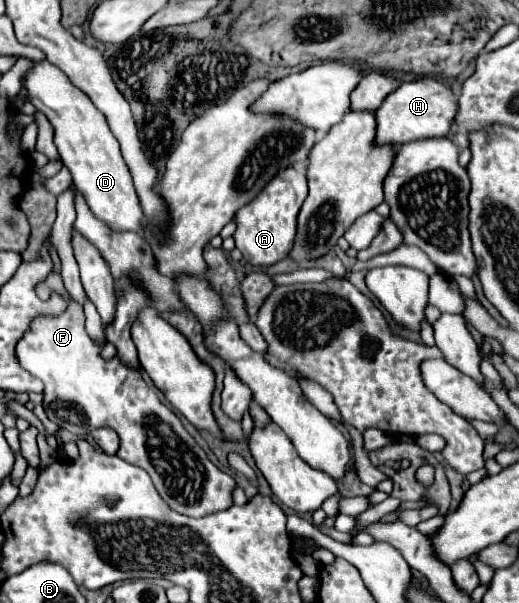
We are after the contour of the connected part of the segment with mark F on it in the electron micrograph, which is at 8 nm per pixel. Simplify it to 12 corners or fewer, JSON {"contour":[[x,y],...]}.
{"contour":[[68,298],[16,344],[42,406],[78,436],[114,428],[116,455],[172,510],[232,504],[208,460],[142,374],[84,328]]}

